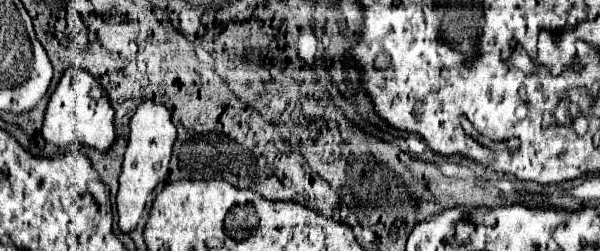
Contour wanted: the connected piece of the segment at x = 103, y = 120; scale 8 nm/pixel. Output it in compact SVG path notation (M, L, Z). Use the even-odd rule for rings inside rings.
M80 66L68 68L60 84L56 86L42 126L42 136L48 144L68 150L72 144L80 144L84 148L94 148L100 154L108 154L116 144L116 126L114 126L114 108L104 88Z

